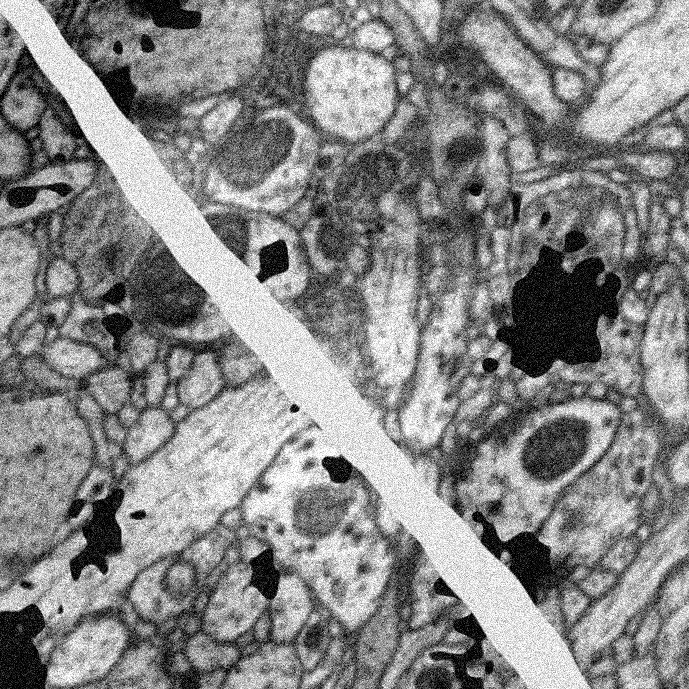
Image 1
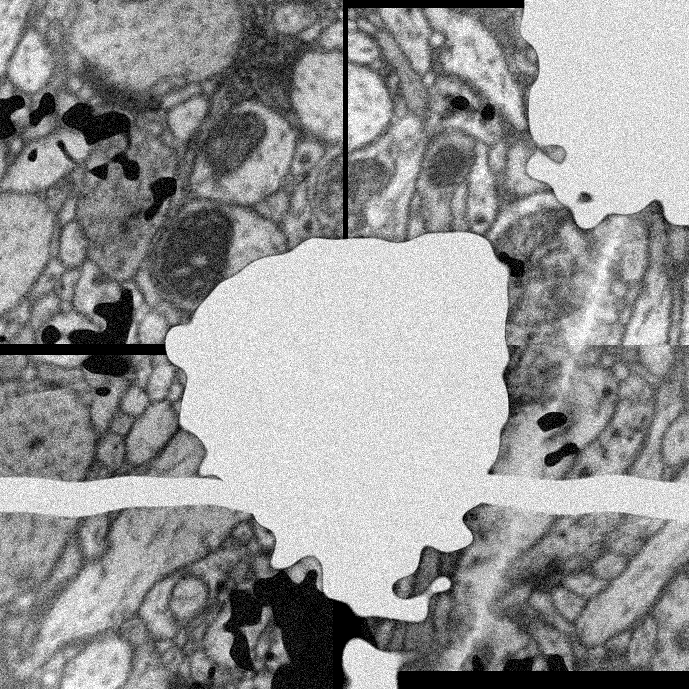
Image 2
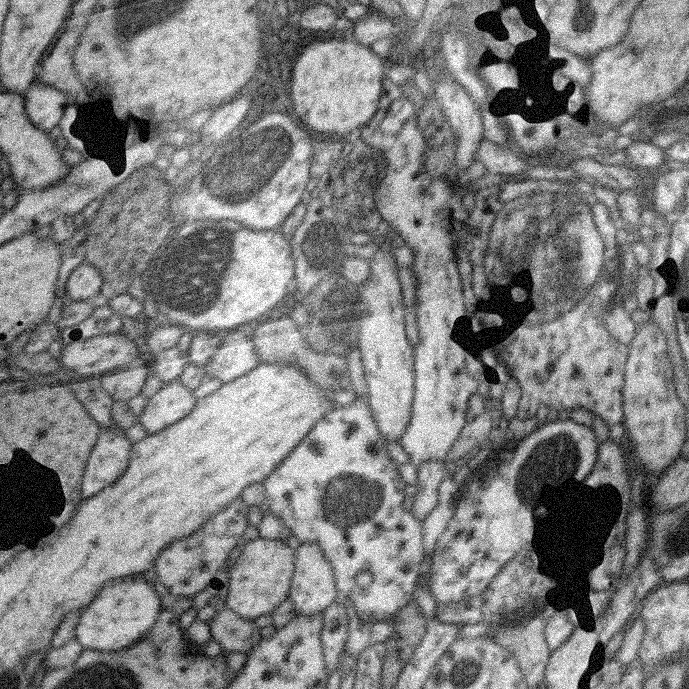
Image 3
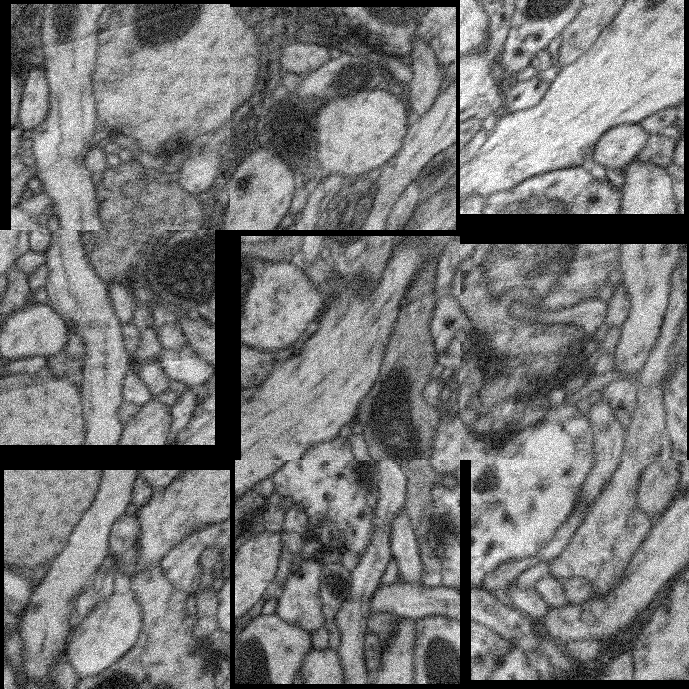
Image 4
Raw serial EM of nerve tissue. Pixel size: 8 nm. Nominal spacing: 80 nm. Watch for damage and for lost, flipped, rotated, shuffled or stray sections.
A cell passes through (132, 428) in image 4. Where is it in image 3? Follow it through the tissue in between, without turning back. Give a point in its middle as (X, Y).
(173, 404)

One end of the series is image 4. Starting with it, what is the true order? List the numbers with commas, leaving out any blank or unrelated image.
4, 2, 1, 3

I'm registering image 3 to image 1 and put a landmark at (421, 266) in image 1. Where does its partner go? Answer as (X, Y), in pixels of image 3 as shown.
(406, 270)

